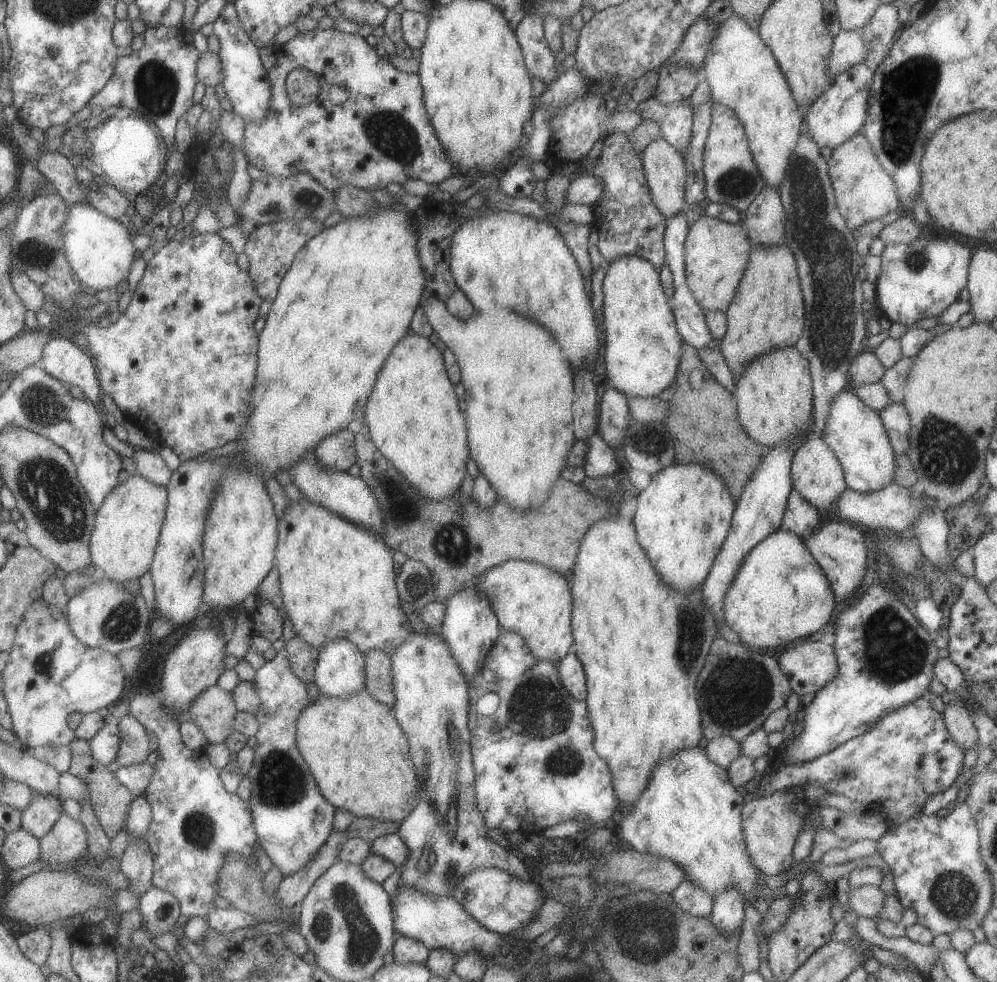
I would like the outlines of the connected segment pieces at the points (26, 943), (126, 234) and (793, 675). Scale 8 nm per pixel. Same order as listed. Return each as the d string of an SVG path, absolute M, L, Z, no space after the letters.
M48 927L27 929L17 934L18 946L24 956L36 966L47 964L52 946L52 937Z
M78 202L68 205L62 230L64 256L83 286L99 291L104 288L118 288L120 284L126 285L137 251L133 244L131 227L122 224L118 219L110 218L89 202Z
M802 641L782 652L777 662L798 696L816 696L839 671L834 646L821 641Z

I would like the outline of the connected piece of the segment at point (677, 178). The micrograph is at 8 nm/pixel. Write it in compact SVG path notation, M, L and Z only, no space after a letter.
M660 138L660 140L648 144L640 155L643 160L648 188L658 210L662 212L665 218L684 214L688 208L686 205L686 179L688 174L683 156L665 138Z

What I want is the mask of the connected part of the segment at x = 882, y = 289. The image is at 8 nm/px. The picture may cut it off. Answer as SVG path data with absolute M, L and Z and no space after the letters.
M924 238L911 244L885 244L882 250L881 272L877 280L876 306L885 319L908 329L917 322L933 316L939 317L950 304L959 300L958 295L967 286L972 252L968 246L954 238Z

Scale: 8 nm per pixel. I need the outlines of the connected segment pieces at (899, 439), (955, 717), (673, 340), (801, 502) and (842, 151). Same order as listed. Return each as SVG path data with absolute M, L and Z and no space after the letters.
M890 402L879 412L896 455L907 454L910 448L911 417L905 403Z
M945 704L943 719L948 732L954 742L962 750L968 750L979 743L978 730L973 722L972 715L960 704Z
M622 256L608 266L603 290L607 383L629 398L666 396L677 380L684 340L678 332L658 269L648 259Z
M792 488L787 500L781 529L792 532L798 538L806 540L817 528L820 528L818 509L813 507L807 500L804 500L804 497L800 496L800 492Z
M863 132L852 136L848 142L834 148L828 160L838 210L846 224L853 231L867 222L882 219L892 211L899 212L900 201L896 192L896 183L892 176L882 168L872 146Z

